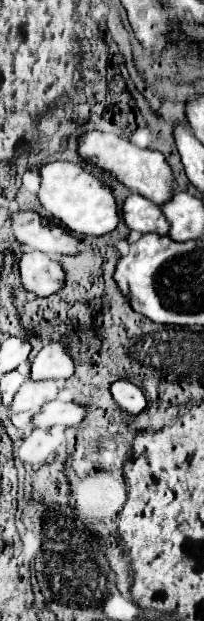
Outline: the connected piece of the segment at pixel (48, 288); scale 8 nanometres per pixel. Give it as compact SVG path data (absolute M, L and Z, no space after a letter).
M25 252L19 260L21 284L35 296L51 296L63 288L67 278L61 262L51 260L43 252Z

